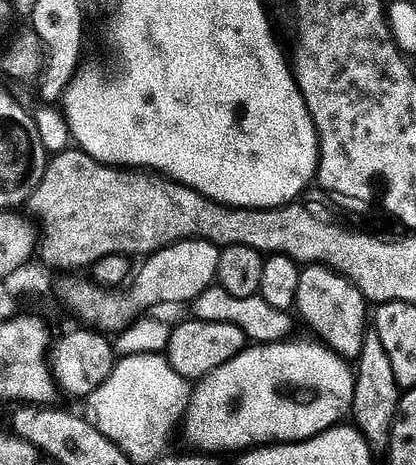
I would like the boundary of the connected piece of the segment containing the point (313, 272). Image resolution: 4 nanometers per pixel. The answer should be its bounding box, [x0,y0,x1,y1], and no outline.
[295,263,370,361]

